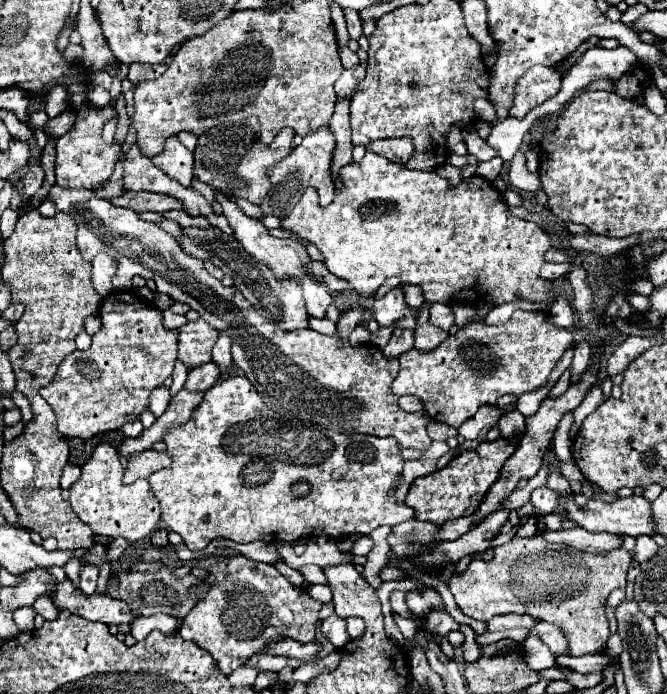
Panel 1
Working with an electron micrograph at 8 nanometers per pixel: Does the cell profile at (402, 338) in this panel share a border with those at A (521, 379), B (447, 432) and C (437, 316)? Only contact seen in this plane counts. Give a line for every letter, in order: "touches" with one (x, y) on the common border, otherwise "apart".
A: touches (405, 351)
B: apart
C: apart

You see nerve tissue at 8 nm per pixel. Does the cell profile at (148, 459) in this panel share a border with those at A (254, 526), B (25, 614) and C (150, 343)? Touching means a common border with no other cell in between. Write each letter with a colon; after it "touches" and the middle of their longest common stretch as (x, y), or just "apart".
A: touches (164, 467)
B: apart
C: apart

